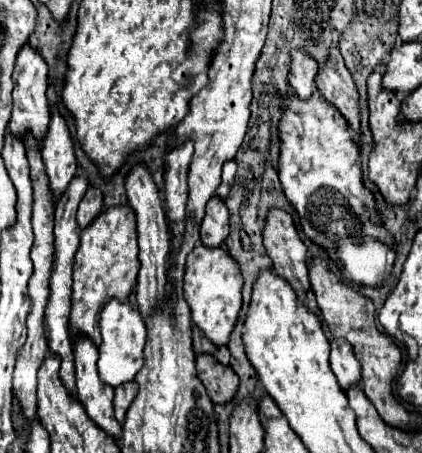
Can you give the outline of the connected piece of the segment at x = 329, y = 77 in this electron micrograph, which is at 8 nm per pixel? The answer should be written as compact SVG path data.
M336 46L330 48L324 66L318 72L316 86L322 96L338 108L338 112L346 118L348 126L360 136L360 122L358 122L358 92L354 88L352 76L344 66L344 60Z

